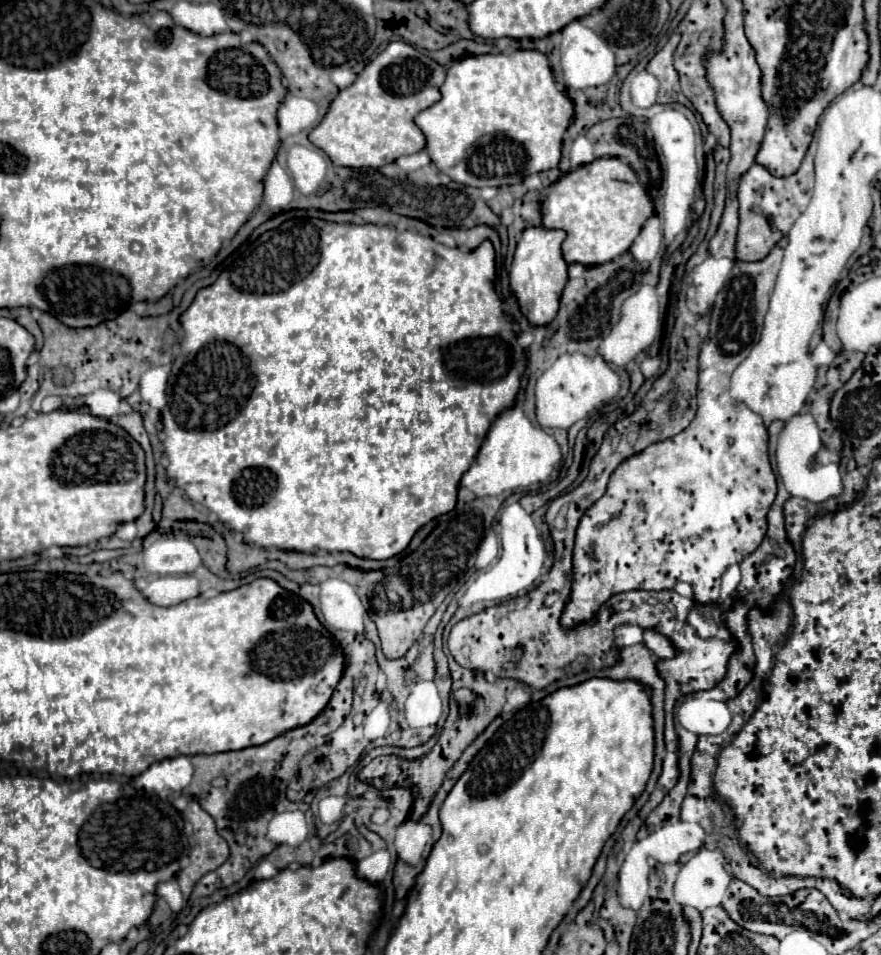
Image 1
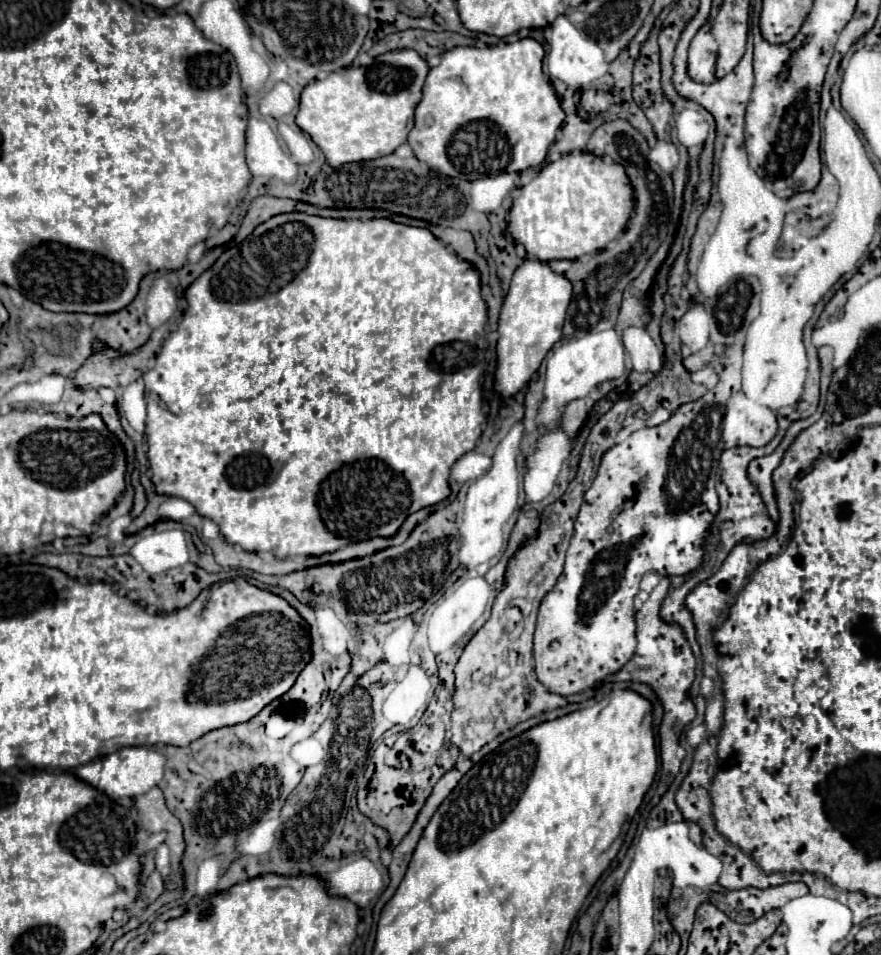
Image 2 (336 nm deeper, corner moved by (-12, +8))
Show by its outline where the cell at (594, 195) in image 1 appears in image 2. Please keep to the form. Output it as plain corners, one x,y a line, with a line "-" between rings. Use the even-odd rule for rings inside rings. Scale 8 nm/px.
593,153
565,155
559,161
547,163
533,181
521,187
521,193
513,199
513,207
509,213
511,219
507,225
507,237
515,237
515,243
525,245
529,257
537,257
541,261
579,259
583,255
605,249
613,239
617,239
625,231
633,211
635,191
623,165
605,163

